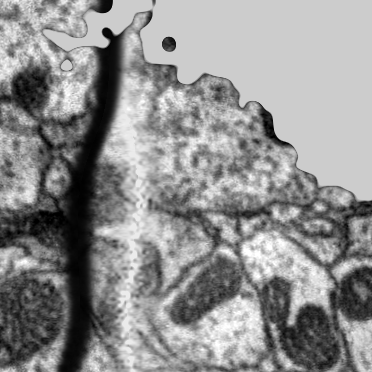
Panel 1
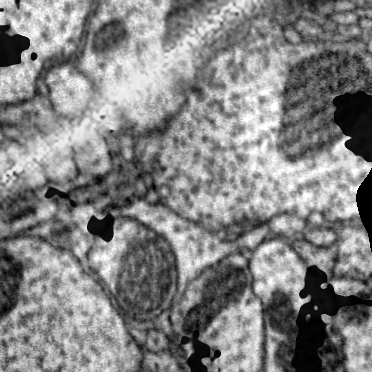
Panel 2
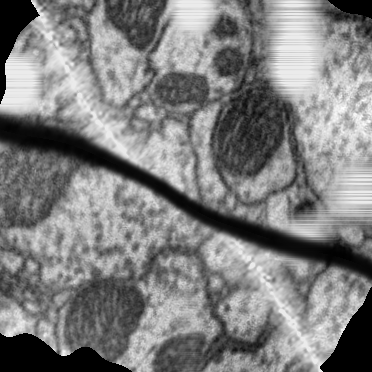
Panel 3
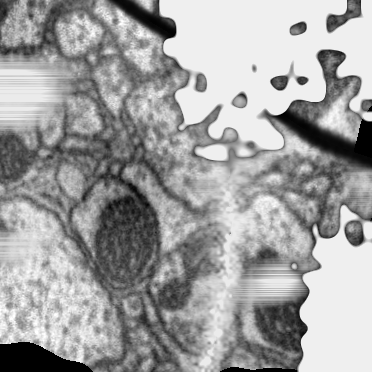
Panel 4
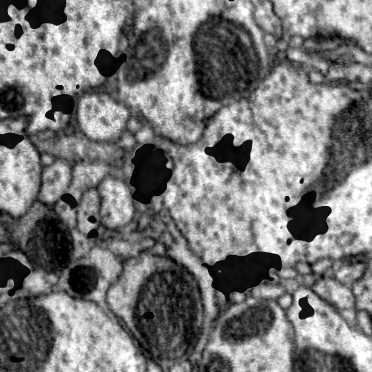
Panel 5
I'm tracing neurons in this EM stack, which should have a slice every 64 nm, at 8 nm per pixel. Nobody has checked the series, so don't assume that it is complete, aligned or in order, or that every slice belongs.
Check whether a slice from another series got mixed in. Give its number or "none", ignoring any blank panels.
none

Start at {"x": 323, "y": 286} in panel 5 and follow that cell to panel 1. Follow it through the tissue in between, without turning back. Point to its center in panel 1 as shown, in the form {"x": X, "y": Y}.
{"x": 327, "y": 249}

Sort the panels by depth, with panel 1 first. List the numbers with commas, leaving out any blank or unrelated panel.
1, 2, 4, 3, 5

